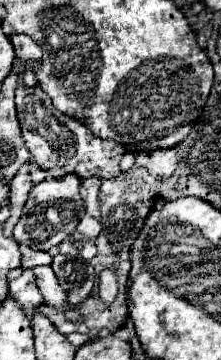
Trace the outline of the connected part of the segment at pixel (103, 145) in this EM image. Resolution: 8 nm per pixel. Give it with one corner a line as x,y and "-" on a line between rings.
22,75
20,83
16,89
16,109
18,109
18,119
22,121
22,135
26,141
26,147
32,153
32,159
52,177
52,179
62,179
70,173
78,175
80,179
86,177
100,177
100,179
112,179
120,173
120,159
126,153
122,145
116,141
104,141
86,129
82,121
74,121
72,117
66,117
64,113
58,113
54,109
50,97
38,89
28,89
22,85

